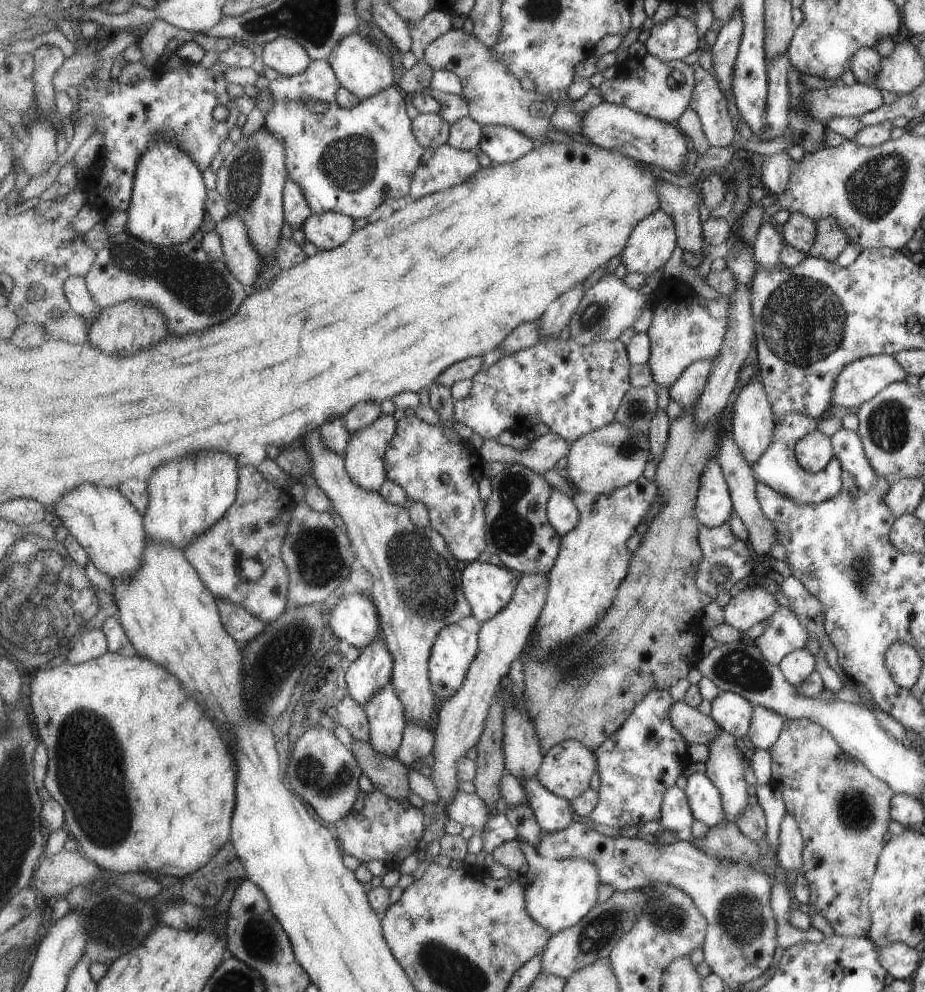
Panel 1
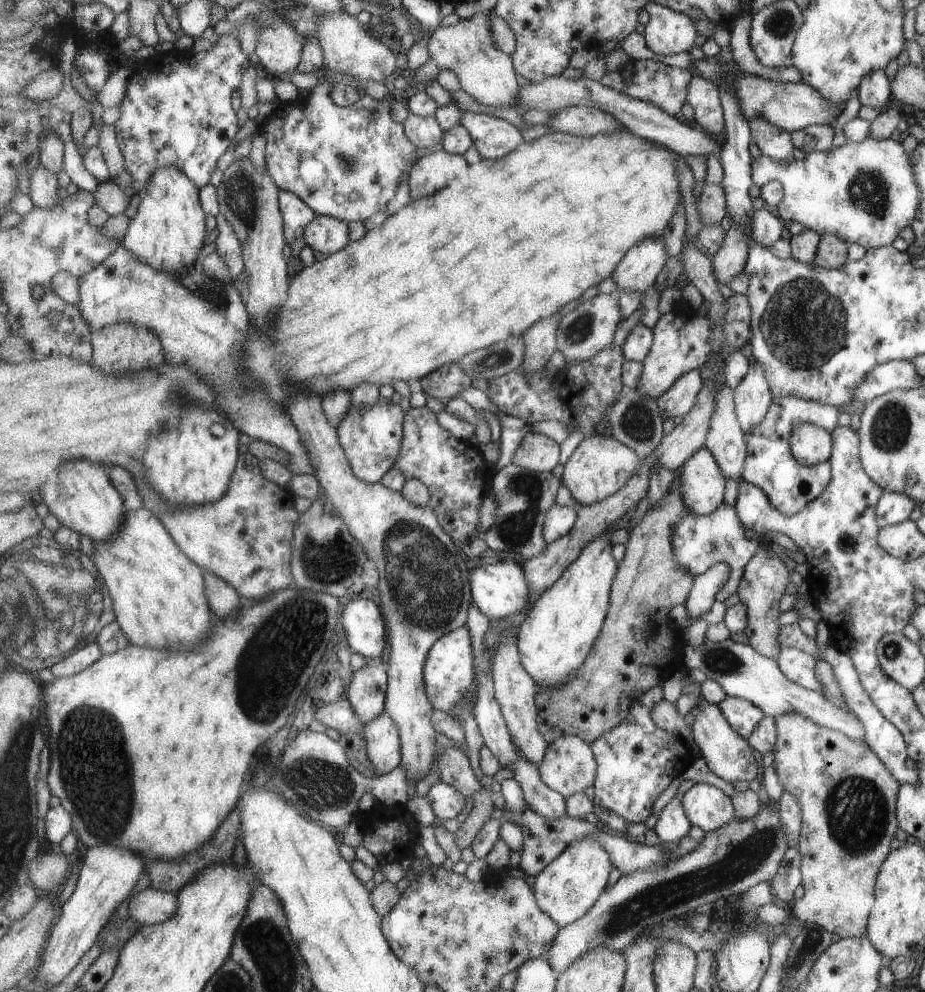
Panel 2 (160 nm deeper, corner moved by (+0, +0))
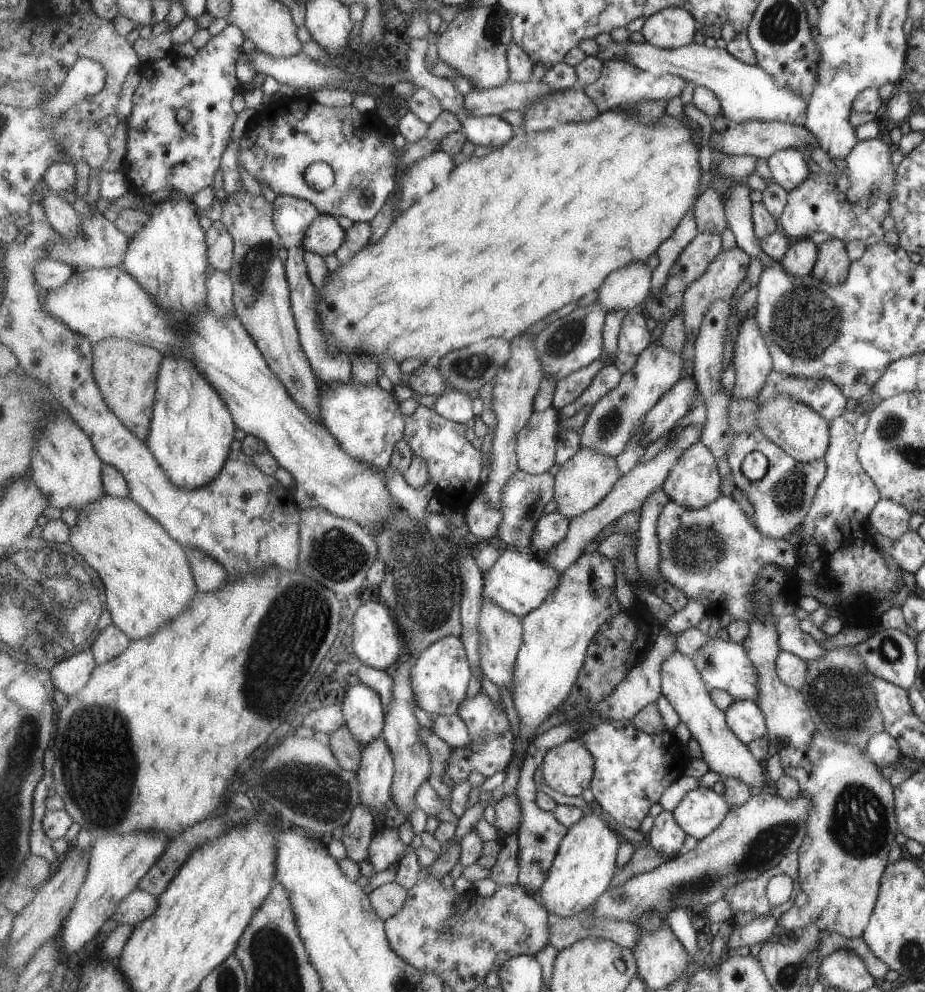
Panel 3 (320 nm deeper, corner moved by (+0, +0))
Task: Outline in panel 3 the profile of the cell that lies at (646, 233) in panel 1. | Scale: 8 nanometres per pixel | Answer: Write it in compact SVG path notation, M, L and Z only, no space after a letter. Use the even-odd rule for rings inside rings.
M641 261L629 263L627 266L611 273L603 281L603 284L597 290L598 297L595 302L599 302L607 314L618 310L633 310L636 306L642 305L652 293L653 273L654 269L649 268L647 263Z

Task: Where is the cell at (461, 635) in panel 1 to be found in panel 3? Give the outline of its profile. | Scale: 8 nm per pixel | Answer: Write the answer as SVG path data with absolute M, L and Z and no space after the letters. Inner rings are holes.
M455 635L443 637L426 648L414 664L412 682L418 706L433 715L457 713L458 708L467 698L467 688L473 673L462 638Z

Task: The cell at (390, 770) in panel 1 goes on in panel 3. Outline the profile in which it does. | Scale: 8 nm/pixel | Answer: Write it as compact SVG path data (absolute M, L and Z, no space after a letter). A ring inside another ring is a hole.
M346 724L329 735L328 745L331 747L331 750L334 750L335 758L338 758L339 764L345 770L351 772L359 770L363 760L363 746L354 738Z

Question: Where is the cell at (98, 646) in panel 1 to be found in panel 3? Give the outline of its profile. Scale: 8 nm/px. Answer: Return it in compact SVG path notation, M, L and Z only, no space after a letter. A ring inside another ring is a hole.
M89 650L59 662L49 671L54 678L56 688L70 697L87 686L98 665L95 655Z

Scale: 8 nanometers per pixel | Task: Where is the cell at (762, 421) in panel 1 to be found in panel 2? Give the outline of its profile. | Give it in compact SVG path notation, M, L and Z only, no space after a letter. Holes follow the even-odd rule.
M753 356L746 377L734 390L736 414L745 434L753 434L771 410L770 383L761 362Z

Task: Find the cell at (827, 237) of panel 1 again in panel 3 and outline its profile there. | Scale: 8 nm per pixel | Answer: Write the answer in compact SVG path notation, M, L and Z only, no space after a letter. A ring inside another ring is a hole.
M835 238L828 239L818 244L817 258L811 276L830 285L840 285L846 279L850 263L845 243Z

